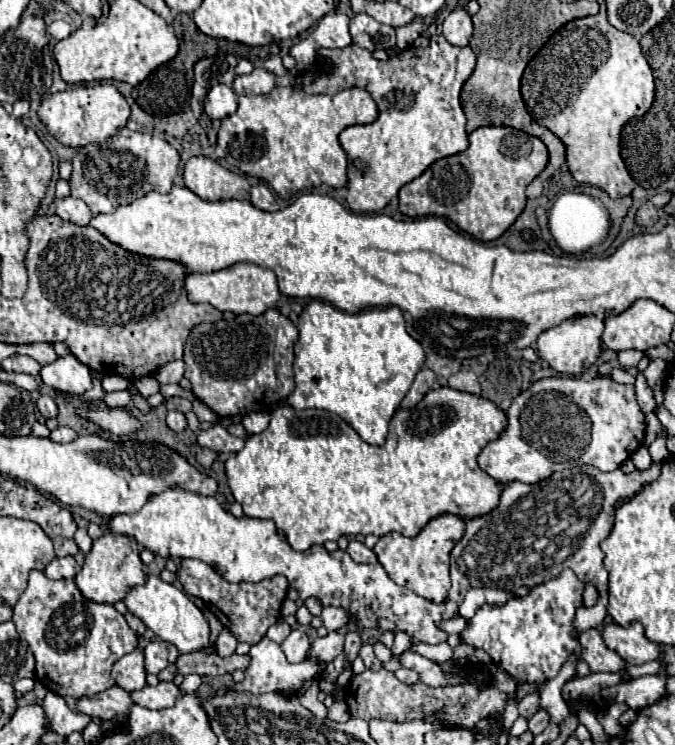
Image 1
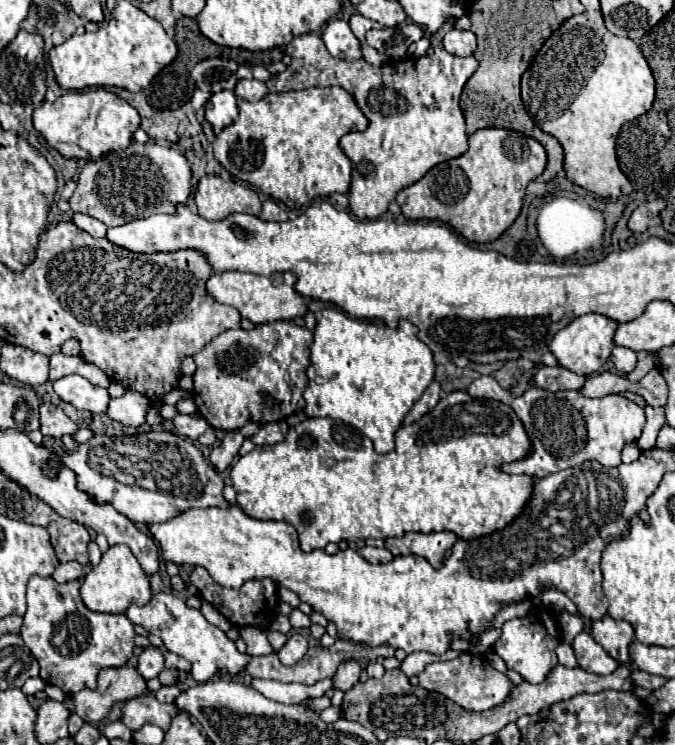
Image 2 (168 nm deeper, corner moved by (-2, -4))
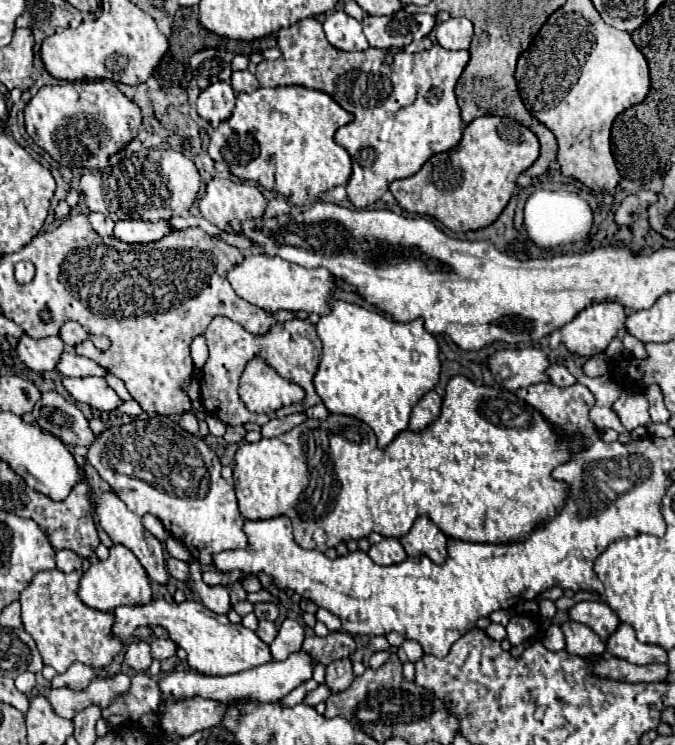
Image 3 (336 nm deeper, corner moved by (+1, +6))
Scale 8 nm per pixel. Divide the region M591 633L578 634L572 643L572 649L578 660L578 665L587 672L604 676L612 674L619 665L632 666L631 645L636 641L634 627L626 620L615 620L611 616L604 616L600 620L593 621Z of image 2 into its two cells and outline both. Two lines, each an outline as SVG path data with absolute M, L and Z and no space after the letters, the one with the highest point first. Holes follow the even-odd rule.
M604 616L593 621L591 636L619 665L632 666L631 645L636 641L634 627L626 620Z
M582 631L574 639L571 648L574 649L578 665L587 672L604 676L619 668L619 662L606 653L591 633Z

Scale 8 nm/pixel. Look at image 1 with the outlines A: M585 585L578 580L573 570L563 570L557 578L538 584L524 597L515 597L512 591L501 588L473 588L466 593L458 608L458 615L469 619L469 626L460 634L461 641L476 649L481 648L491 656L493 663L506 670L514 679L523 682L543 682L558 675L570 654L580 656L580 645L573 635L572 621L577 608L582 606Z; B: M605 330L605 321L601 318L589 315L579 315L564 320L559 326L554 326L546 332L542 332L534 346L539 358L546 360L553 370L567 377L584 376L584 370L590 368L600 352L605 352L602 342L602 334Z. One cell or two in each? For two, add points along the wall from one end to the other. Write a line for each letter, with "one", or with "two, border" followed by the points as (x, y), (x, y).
A: two, border (515, 597), (504, 605), (485, 604), (469, 619)
B: one

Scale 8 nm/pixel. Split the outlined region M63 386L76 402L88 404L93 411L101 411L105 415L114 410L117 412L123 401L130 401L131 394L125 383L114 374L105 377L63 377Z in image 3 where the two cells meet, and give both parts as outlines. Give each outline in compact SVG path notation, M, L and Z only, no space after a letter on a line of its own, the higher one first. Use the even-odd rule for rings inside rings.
M106 374L104 377L107 384L115 390L115 393L118 394L119 397L121 397L124 401L130 401L132 399L131 394L129 394L129 391L127 390L125 383L120 380L120 378L117 378L114 374Z
M63 377L63 386L76 402L88 404L93 411L101 411L105 415L114 410L117 412L123 401L111 388L104 377Z

